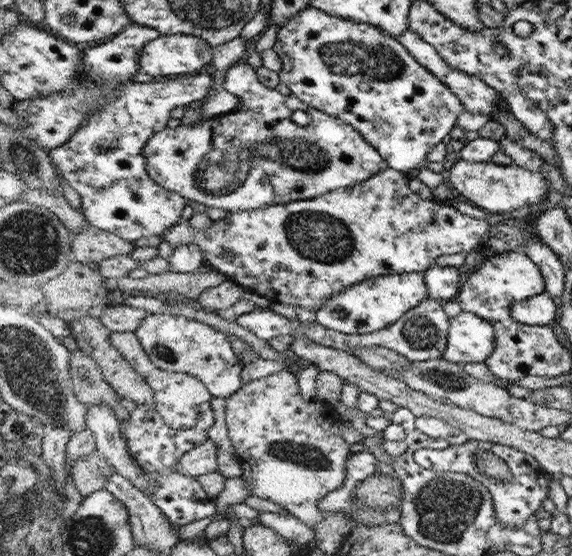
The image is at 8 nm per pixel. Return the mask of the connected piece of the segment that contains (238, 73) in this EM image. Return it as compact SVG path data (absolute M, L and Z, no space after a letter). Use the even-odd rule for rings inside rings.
M248 61L236 63L224 74L224 90L236 95L239 100L234 110L204 119L195 125L181 124L177 128L166 128L155 135L144 149L149 172L155 180L183 195L190 202L196 201L206 207L234 213L259 210L280 203L319 198L331 191L366 182L373 175L390 168L387 161L379 155L378 149L372 147L351 124L298 100L292 94L281 95L276 89L264 87ZM294 111L310 113L311 122L306 126L298 126L292 120Z

